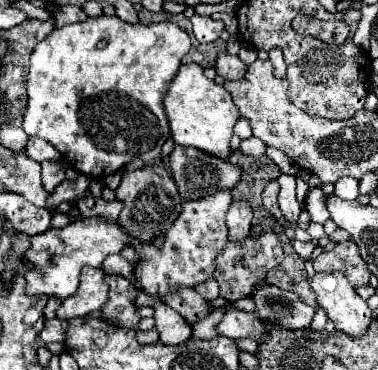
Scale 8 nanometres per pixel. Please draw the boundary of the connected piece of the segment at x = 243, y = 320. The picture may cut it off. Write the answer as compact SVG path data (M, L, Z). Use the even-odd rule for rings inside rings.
M231 303L225 305L227 311L221 319L221 323L217 325L217 333L231 337L231 339L243 339L243 337L251 337L251 339L261 339L265 335L265 329L261 325L261 321L253 315L253 313L245 313L235 309Z

